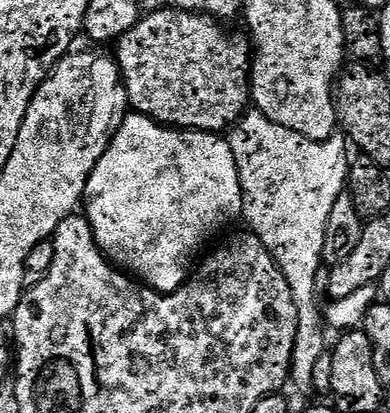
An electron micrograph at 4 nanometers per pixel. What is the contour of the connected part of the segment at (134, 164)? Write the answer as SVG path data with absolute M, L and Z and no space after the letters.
M135 113L125 115L122 125L116 128L116 134L108 142L106 153L97 161L96 168L90 173L83 198L86 200L86 207L88 203L86 218L92 227L92 236L96 238L96 246L100 248L100 252L104 254L105 259L115 264L119 270L131 275L133 279L143 283L145 287L151 287L153 291L160 292L161 295L169 295L171 291L176 291L181 285L188 282L194 268L197 266L198 256L201 252L213 242L211 239L235 215L239 216L244 209L244 191L240 188L240 174L234 161L232 144L227 138L211 131L177 129L158 123L154 119L148 119L145 115Z

